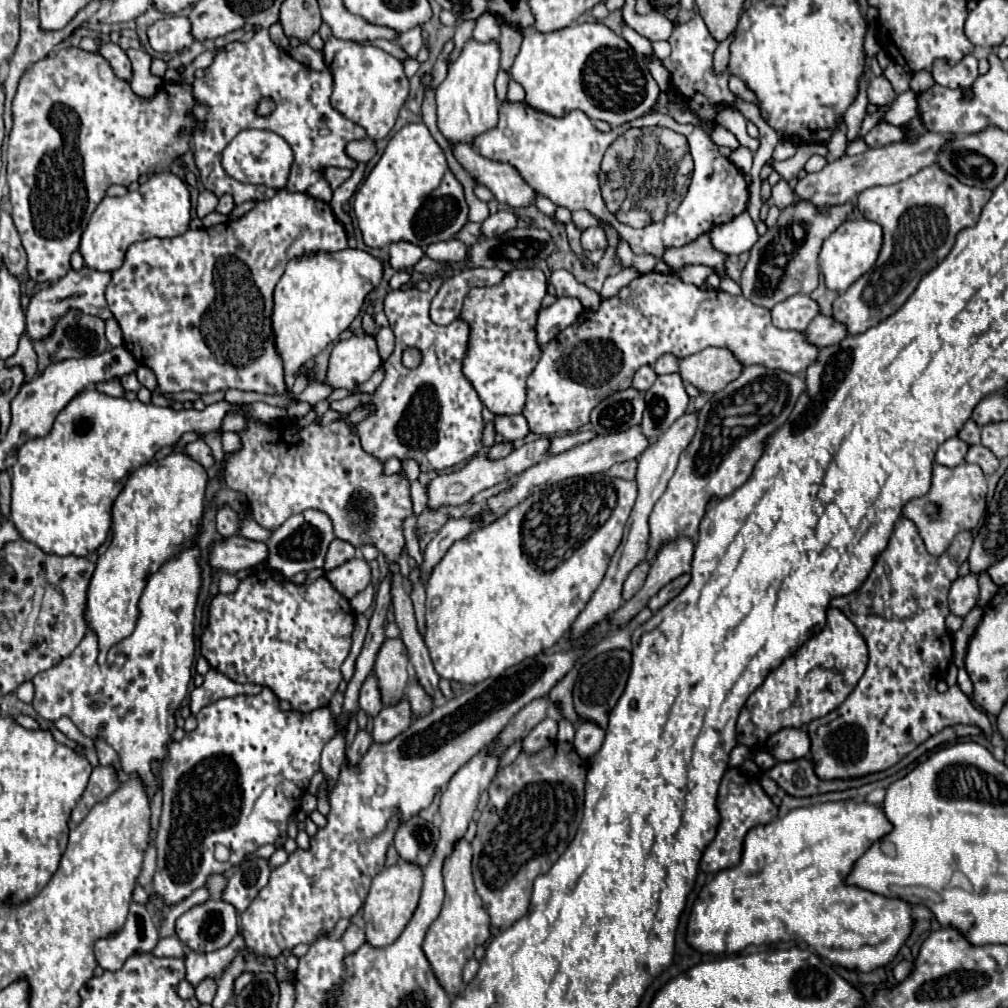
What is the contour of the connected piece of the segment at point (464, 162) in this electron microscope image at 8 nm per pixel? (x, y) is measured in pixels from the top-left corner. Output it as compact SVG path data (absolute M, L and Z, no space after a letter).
M450 143L450 151L456 161L472 175L472 179L488 187L500 203L506 203L514 209L534 205L534 189L510 165L482 157L466 143Z

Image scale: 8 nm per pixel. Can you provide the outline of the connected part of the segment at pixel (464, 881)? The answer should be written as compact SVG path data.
M462 839L450 859L444 863L444 885L446 897L438 919L430 925L426 939L424 939L424 953L442 983L442 987L454 997L462 989L462 967L468 959L474 957L474 949L484 945L490 939L490 917L482 907L482 899L476 893L474 879L472 879L472 845Z

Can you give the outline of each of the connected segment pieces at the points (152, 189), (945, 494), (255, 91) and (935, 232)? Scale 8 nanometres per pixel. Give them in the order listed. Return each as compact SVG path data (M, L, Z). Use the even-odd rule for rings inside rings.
M170 171L154 173L138 191L128 191L122 197L104 197L92 213L92 219L82 233L80 253L88 267L96 271L120 269L126 251L132 243L148 237L174 237L189 229L190 193L185 181Z
M936 463L932 469L930 491L920 499L918 497L910 499L904 505L902 515L916 525L928 553L940 557L950 547L950 541L954 539L956 533L974 529L984 517L987 491L986 477L978 465L962 463L958 467L944 467Z
M258 29L248 41L232 41L224 47L218 47L212 65L204 69L204 77L196 79L192 85L192 95L196 99L194 115L200 125L192 131L192 143L202 185L214 191L218 197L230 193L236 205L244 201L270 199L276 189L264 185L244 185L232 179L220 163L222 151L230 143L230 137L236 137L242 129L268 129L278 133L294 153L294 163L290 167L284 189L290 193L304 193L320 201L330 201L332 189L326 179L322 179L322 175L314 171L314 167L346 167L354 171L358 163L344 153L344 147L352 139L366 137L366 131L360 125L348 121L330 105L330 93L332 73L328 69L314 71L292 59L286 51L278 49L272 43L268 29ZM316 83L318 87L314 91L312 87ZM262 97L274 101L274 109L268 117L256 113ZM322 117L326 117L328 121L322 123ZM322 127L328 129L326 135L318 133Z
M934 165L906 181L862 191L862 195L858 195L858 211L884 229L884 243L874 267L836 297L832 303L832 319L842 323L850 335L856 335L896 313L910 297L916 281L950 253L954 235L978 221L990 195L992 191L966 187L958 183L958 179L950 179L950 175L942 175Z

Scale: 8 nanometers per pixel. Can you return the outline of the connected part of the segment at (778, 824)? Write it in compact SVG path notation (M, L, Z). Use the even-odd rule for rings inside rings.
M828 801L812 807L798 807L782 819L750 829L744 839L740 865L720 871L700 891L688 919L688 943L700 953L740 953L750 943L802 941L820 957L846 969L874 971L888 965L910 937L914 925L912 905L904 899L890 899L860 887L850 887L846 885L846 877L858 857L890 831L892 823L886 819L882 807L866 801Z

